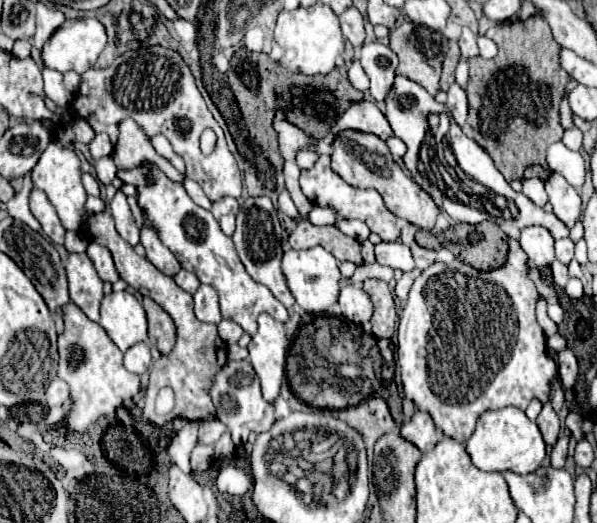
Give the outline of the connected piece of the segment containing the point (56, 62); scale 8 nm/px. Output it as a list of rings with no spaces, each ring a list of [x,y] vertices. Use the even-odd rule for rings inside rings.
[[[95,17],[69,19],[43,45],[41,59],[43,59],[43,65],[49,67],[49,69],[55,69],[55,71],[61,71],[61,73],[65,73],[65,71],[83,73],[83,71],[87,71],[95,65],[95,61],[97,61],[99,53],[103,51],[105,43],[107,43],[105,27]]]

